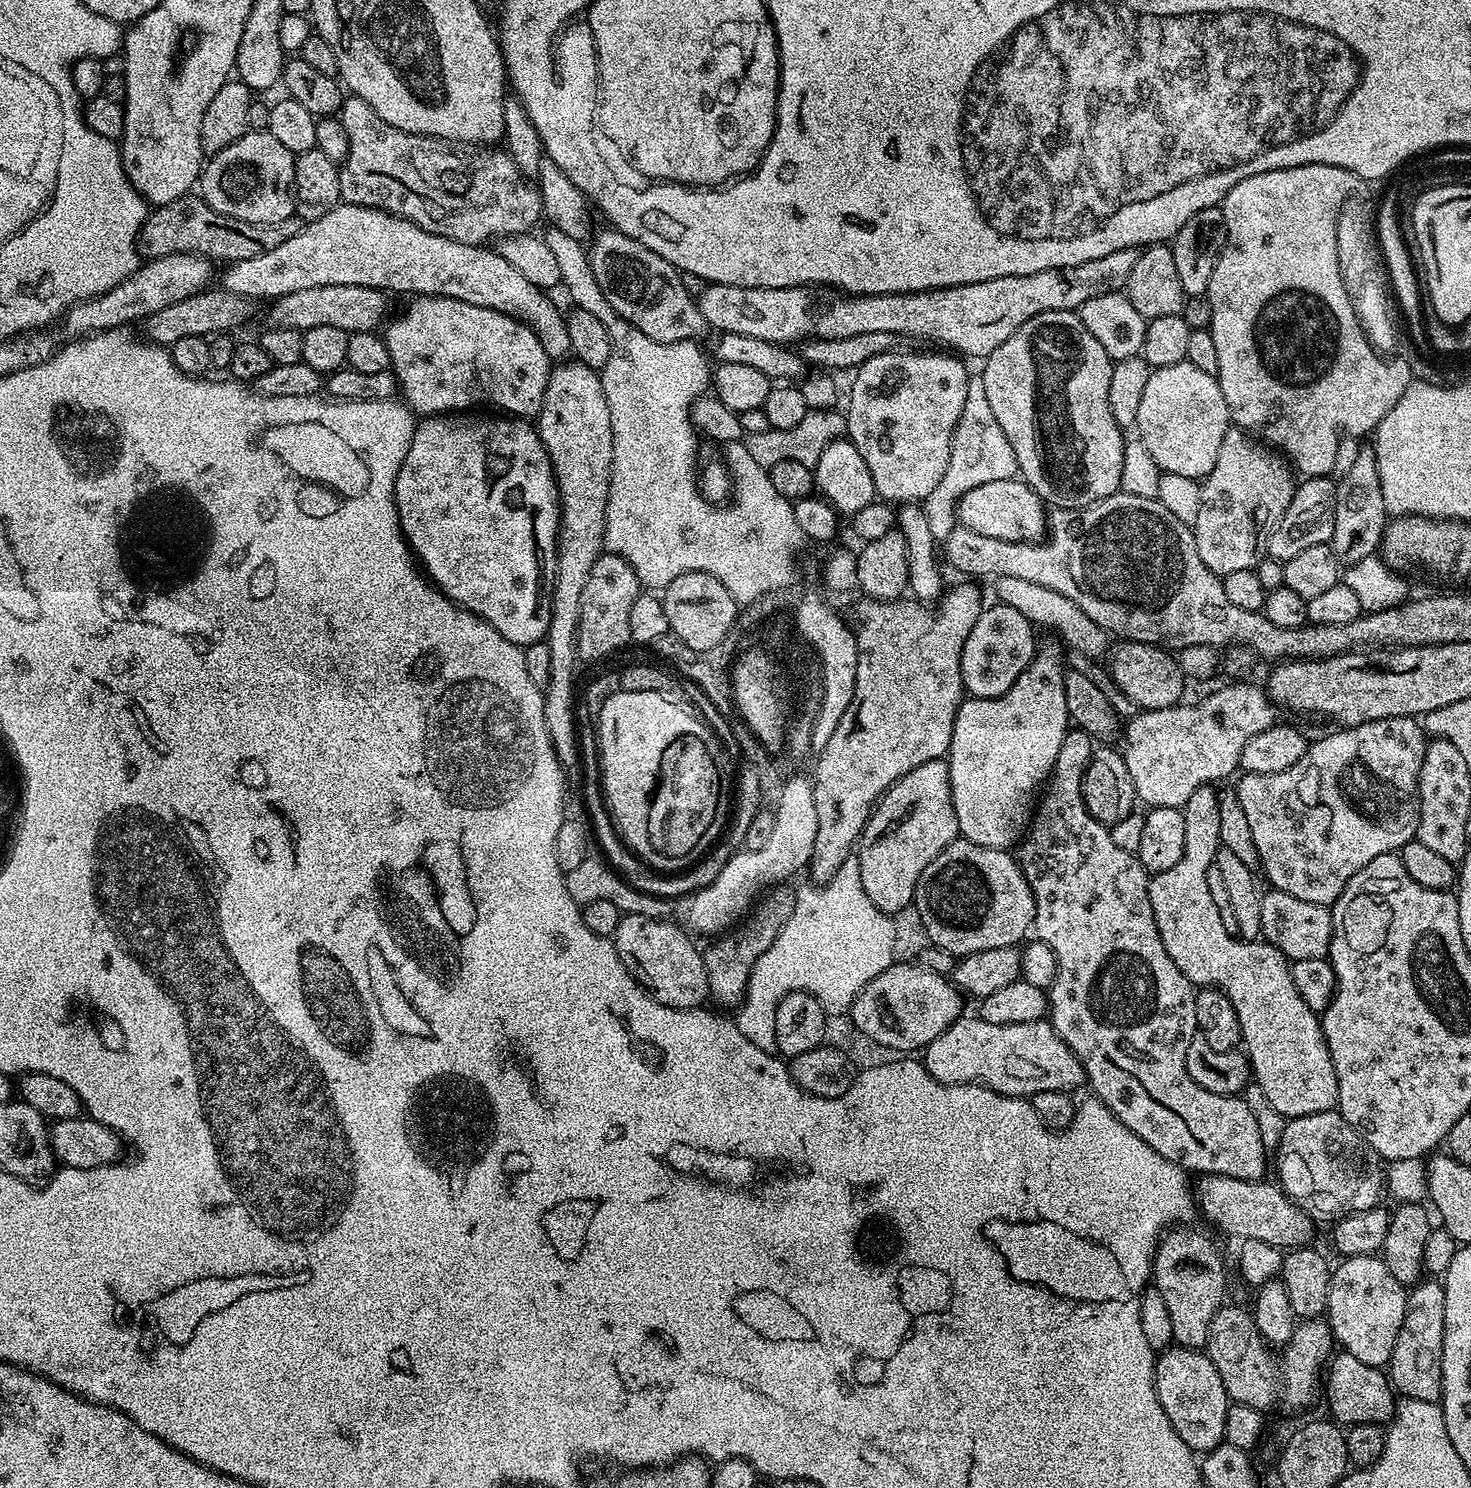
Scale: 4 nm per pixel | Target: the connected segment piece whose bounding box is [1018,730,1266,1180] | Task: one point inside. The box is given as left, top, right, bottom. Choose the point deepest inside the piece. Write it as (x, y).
(1119, 1001)

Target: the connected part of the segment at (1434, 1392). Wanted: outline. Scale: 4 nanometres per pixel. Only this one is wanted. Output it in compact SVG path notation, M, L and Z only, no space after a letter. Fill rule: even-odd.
M1436 1278L1421 1279L1420 1283L1408 1292L1408 1309L1390 1361L1392 1386L1401 1397L1411 1400L1441 1399L1444 1386L1442 1354L1445 1318L1446 1294L1443 1283Z

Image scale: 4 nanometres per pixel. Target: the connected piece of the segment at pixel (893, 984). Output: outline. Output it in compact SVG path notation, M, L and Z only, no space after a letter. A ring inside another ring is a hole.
M919 962L897 963L890 966L889 969L882 970L882 974L878 974L878 978L874 978L863 990L861 990L852 1004L850 1019L852 1018L853 1026L856 1027L866 1039L873 1040L874 1043L881 1044L884 1048L893 1048L893 1050L896 1051L893 1053L896 1054L912 1054L915 1053L912 1052L915 1048L917 1048L917 1050L927 1048L930 1042L934 1042L934 1038L938 1038L938 1034L942 1034L948 1027L950 1027L950 1025L952 1025L952 1023L954 1023L954 1021L961 1019L963 1012L960 1011L964 1008L963 999L965 1000L965 997L962 995L960 989L952 983L949 977L938 974L934 970L926 970Z

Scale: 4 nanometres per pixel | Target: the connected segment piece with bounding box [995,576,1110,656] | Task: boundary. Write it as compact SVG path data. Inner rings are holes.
M1009 576L999 577L995 584L995 599L999 603L1014 606L1014 610L1018 610L1018 614L1026 617L1033 626L1050 624L1060 631L1061 638L1059 639L1065 645L1068 643L1074 651L1081 652L1084 656L1100 656L1104 651L1105 653L1109 651L1109 633L1105 632L1102 626L1098 626L1098 622L1090 619L1073 600L1066 598L1066 594L1060 594L1058 590L1052 590L1046 586L1038 586L1038 582L1026 582L1023 578L1010 578Z

